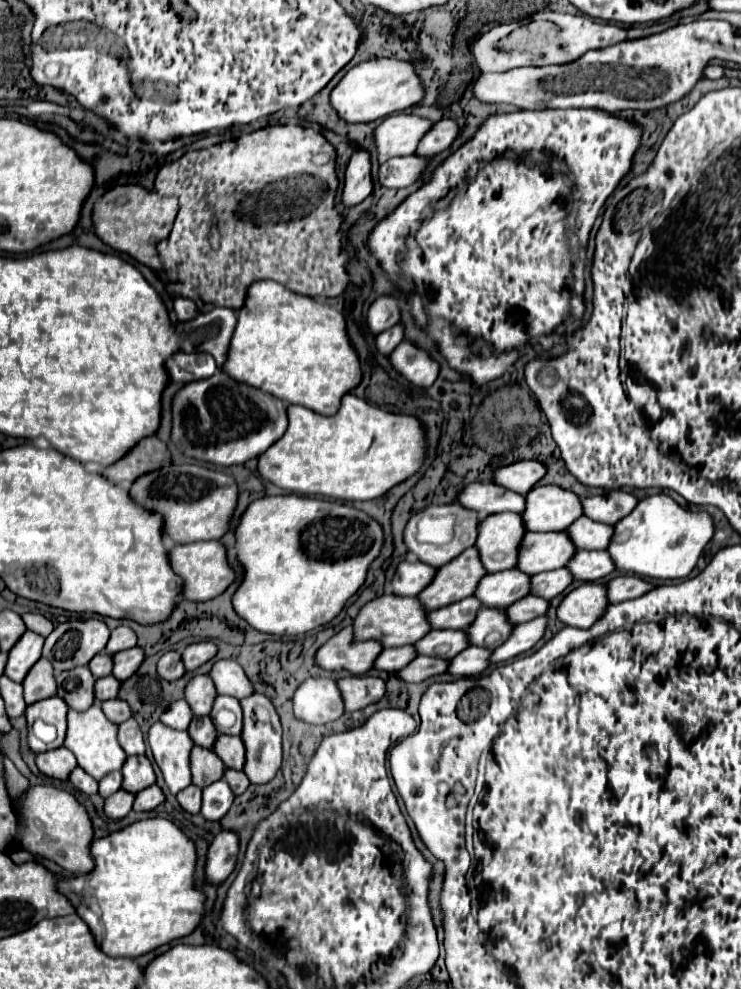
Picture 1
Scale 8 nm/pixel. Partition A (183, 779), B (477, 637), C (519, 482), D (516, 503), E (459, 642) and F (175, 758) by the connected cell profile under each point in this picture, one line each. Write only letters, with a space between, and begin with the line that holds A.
A F
B
C
D
E

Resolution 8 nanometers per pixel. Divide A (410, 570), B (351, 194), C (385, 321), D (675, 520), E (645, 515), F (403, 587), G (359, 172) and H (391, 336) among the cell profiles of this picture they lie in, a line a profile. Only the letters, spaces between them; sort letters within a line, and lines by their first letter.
A F
B G
C
D E
H

